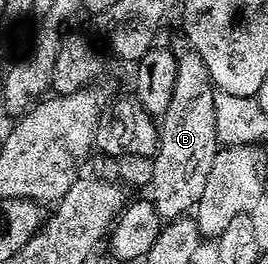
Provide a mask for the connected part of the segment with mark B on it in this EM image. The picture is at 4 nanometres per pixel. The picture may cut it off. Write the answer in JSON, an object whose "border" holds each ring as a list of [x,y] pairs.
{"border":[[[183,47],[175,53],[177,61],[177,79],[173,83],[173,99],[169,99],[169,107],[163,112],[159,127],[159,145],[155,148],[153,158],[153,179],[149,186],[149,200],[157,211],[160,222],[166,223],[186,217],[194,210],[196,203],[205,192],[205,179],[213,168],[213,159],[218,155],[221,144],[218,139],[216,120],[214,119],[214,95],[216,90],[211,84],[211,76],[197,51]]]}

